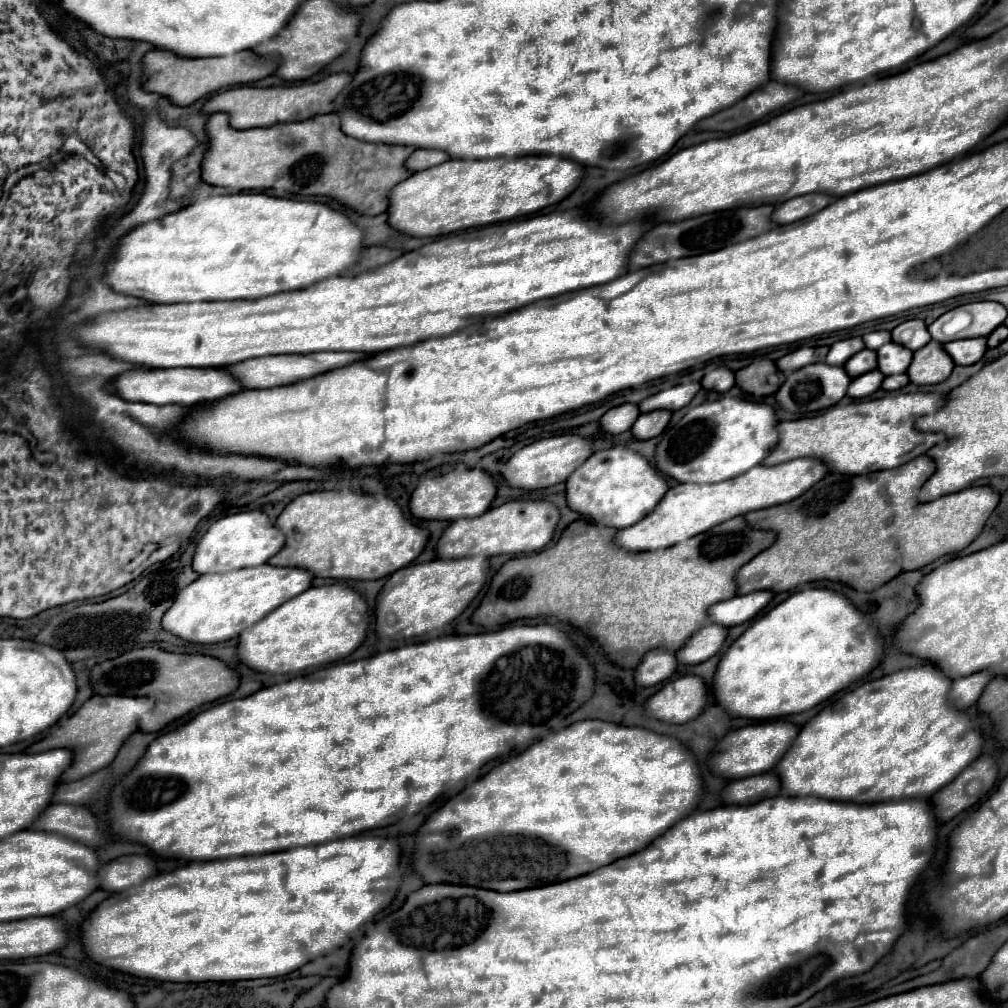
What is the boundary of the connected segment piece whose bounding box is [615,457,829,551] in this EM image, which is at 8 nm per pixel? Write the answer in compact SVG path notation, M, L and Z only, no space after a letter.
M801 457L801 459L791 459L787 463L771 465L771 467L757 465L739 477L733 477L733 479L727 479L721 483L711 483L711 485L679 483L679 485L673 485L665 493L665 497L653 509L653 513L649 513L639 523L635 523L627 529L621 529L615 539L621 547L633 549L633 551L665 549L665 547L681 543L697 533L703 533L705 529L711 529L713 525L733 519L737 515L745 515L749 511L793 501L801 493L811 489L817 481L821 481L821 477L825 477L827 473L829 473L829 467L821 459Z

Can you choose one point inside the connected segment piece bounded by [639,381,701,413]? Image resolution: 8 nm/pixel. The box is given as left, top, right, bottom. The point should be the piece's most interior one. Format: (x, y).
(678, 396)

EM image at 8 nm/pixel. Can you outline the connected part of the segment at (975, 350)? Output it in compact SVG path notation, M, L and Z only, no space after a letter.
M985 337L961 339L961 341L945 343L943 347L955 359L957 365L973 365L983 359L983 355L987 351L987 339Z

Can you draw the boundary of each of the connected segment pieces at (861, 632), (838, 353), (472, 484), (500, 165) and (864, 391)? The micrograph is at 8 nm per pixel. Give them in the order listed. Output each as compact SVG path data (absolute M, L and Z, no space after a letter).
M805 589L787 597L757 619L723 655L719 661L713 691L719 705L731 715L749 719L779 719L793 713L807 711L831 695L847 689L871 673L883 659L885 645L871 617L861 613L845 595L833 589Z
M851 337L851 339L843 339L831 345L829 355L827 355L827 363L829 365L845 365L845 361L849 357L853 357L855 353L859 353L861 349L865 349L865 343L861 337Z
M451 469L447 473L423 477L419 487L411 495L411 515L417 519L447 519L457 521L461 517L477 517L485 513L497 495L495 479L485 469Z
M525 155L515 159L449 159L413 173L389 195L389 223L413 237L441 237L537 213L571 195L583 179L583 165L565 157Z
M873 369L869 373L863 373L859 377L855 377L849 385L849 391L847 395L853 397L853 399L863 399L863 397L869 397L871 393L875 393L879 387L881 387L881 381L885 379L885 375L879 371L879 369Z

